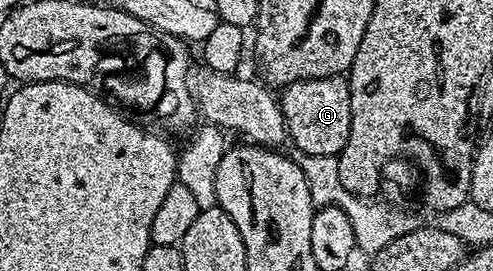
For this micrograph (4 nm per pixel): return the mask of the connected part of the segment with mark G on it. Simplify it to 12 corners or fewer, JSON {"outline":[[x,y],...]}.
{"outline":[[345,75],[291,83],[279,102],[301,155],[338,155],[351,133]]}

